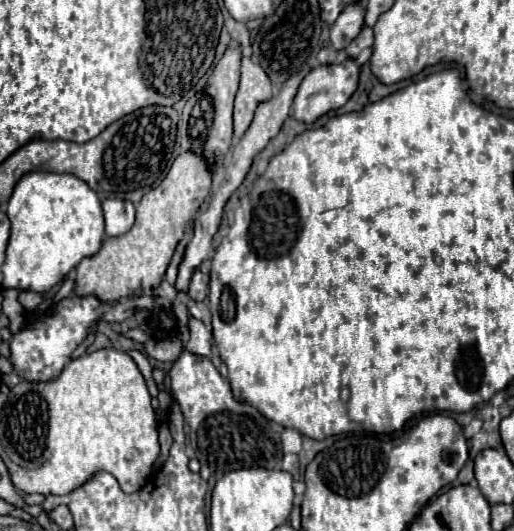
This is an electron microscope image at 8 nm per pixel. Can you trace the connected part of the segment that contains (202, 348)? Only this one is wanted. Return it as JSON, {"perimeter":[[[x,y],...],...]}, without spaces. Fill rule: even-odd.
{"perimeter":[[[189,317],[189,331],[191,331],[191,339],[187,343],[187,349],[195,355],[205,355],[209,357],[211,355],[211,331],[203,325],[203,321],[195,319],[195,317]]]}

